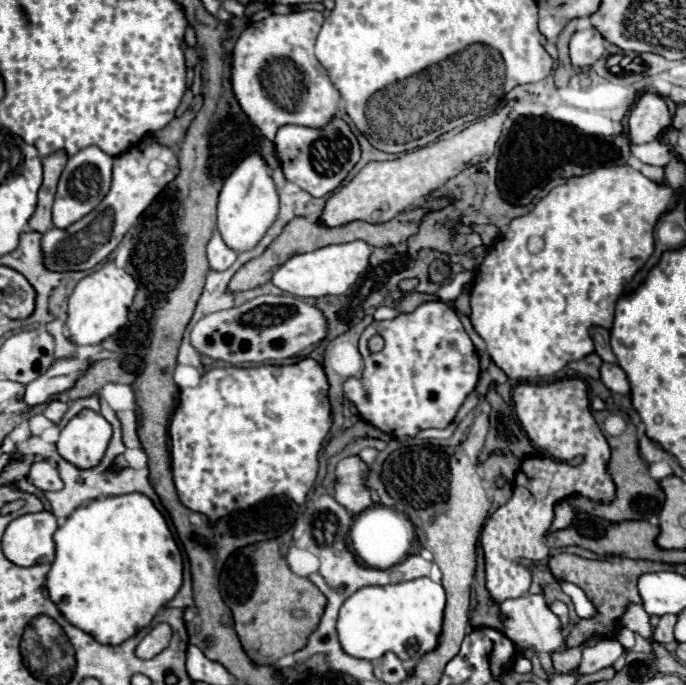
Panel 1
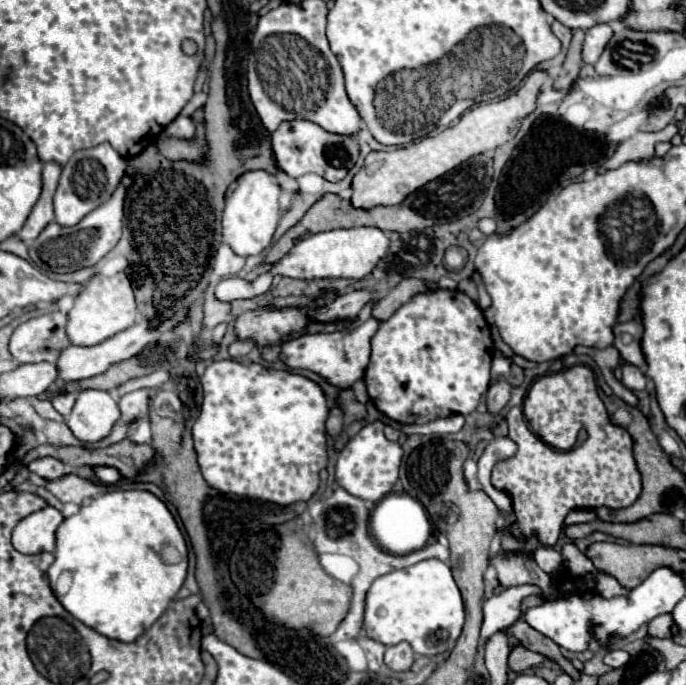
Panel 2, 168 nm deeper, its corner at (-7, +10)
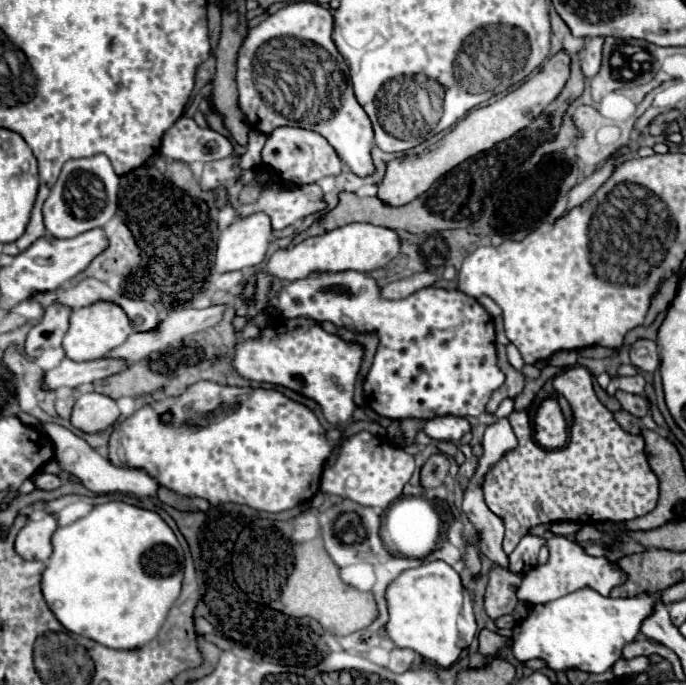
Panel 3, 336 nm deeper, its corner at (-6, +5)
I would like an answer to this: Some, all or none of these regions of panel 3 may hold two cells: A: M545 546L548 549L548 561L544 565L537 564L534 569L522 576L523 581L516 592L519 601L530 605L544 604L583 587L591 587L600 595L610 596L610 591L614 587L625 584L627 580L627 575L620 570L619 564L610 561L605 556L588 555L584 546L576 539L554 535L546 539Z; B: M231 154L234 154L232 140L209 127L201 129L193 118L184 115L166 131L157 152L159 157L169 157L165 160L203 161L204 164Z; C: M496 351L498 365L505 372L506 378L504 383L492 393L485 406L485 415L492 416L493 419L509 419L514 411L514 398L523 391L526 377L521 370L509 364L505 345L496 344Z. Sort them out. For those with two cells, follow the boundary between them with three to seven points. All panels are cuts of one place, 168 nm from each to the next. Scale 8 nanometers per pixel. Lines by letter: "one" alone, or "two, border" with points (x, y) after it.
A: one
B: one
C: two, border (513, 398), (505, 398), (491, 415)

